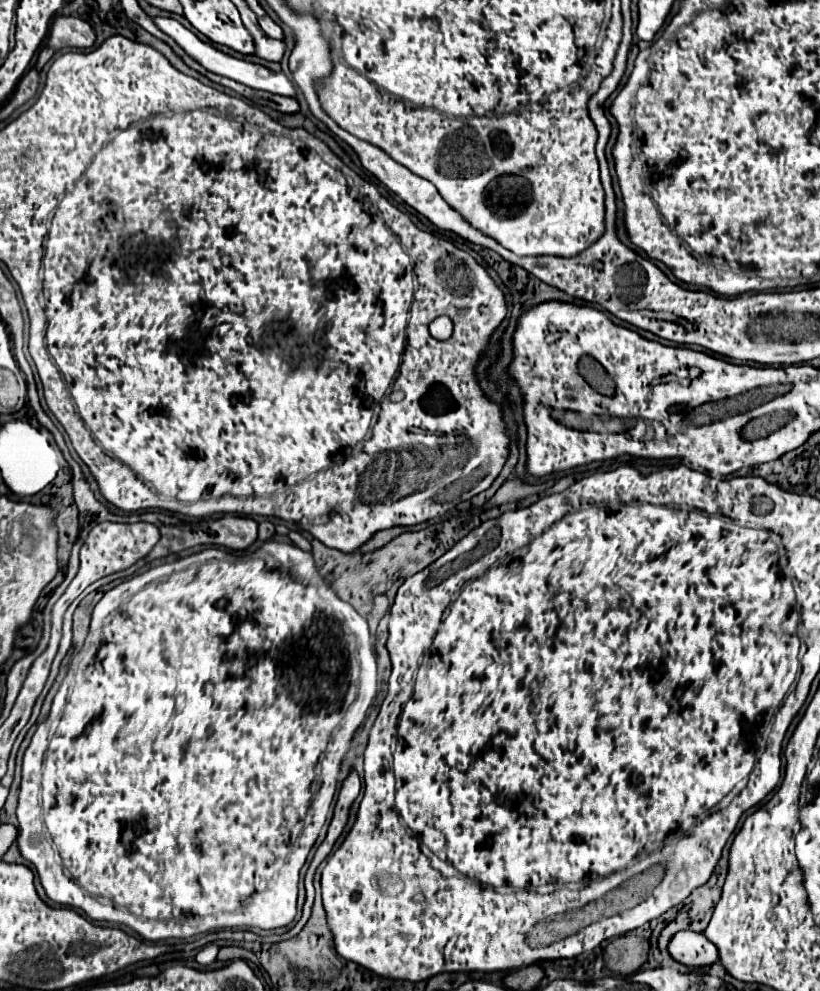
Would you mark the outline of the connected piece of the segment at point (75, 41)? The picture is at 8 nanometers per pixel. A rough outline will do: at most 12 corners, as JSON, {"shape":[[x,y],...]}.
{"shape":[[55,16],[47,48],[89,48],[91,26],[75,16]]}

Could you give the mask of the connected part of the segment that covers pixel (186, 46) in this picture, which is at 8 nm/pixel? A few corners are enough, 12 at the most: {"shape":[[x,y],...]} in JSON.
{"shape":[[173,18],[153,24],[209,72],[295,96],[283,72],[229,56]]}

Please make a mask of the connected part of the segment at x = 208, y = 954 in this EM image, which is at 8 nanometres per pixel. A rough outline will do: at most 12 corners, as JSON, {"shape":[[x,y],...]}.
{"shape":[[207,944],[197,952],[197,962],[209,966],[215,962],[217,944]]}

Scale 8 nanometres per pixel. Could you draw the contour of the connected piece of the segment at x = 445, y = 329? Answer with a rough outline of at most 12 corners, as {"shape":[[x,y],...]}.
{"shape":[[439,316],[429,324],[431,336],[445,340],[453,334],[447,316]]}

